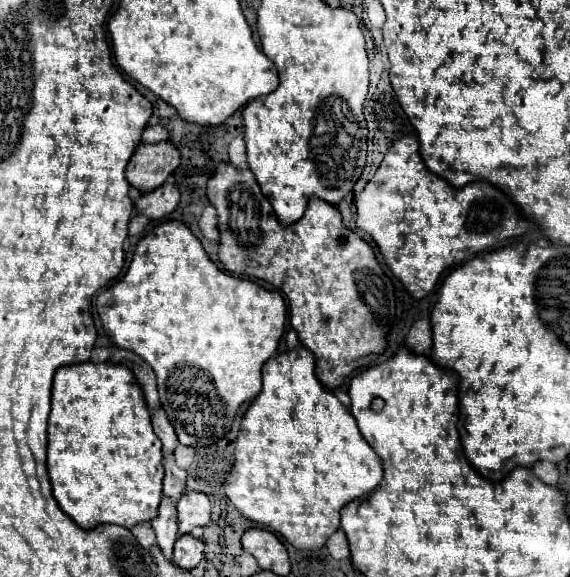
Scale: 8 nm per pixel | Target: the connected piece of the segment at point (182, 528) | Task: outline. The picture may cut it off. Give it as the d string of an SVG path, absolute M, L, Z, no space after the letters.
M185 491L179 499L179 535L191 533L209 521L209 497L197 491Z

